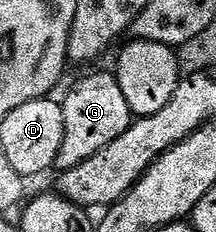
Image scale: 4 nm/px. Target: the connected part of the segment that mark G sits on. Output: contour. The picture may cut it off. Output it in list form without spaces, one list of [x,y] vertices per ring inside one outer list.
[[[95,72],[87,76],[67,97],[62,97],[65,114],[65,138],[61,138],[61,150],[55,159],[55,168],[59,172],[73,170],[73,166],[81,166],[85,158],[93,158],[97,150],[105,150],[113,138],[121,138],[125,130],[133,122],[129,102],[125,102],[125,94],[121,94],[118,75],[107,72]]]

